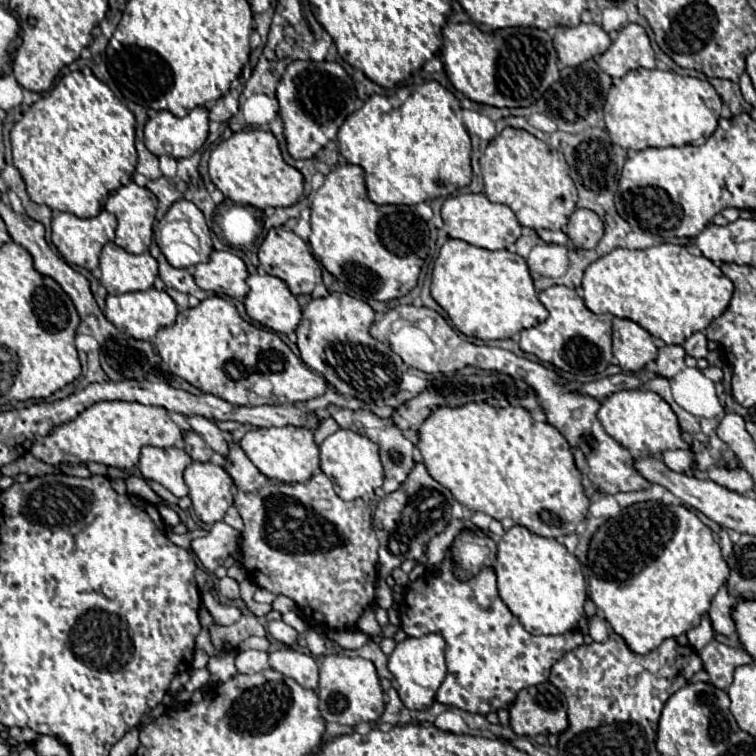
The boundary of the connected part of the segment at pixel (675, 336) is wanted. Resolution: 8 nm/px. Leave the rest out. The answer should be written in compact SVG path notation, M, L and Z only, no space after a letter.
M661 243L641 251L619 247L599 257L585 269L583 291L585 305L593 313L609 313L613 317L631 319L667 345L681 345L689 335L693 335L693 331L705 331L713 319L725 313L733 297L733 283L721 273L721 269L713 261L705 259L703 255L695 255L683 245Z

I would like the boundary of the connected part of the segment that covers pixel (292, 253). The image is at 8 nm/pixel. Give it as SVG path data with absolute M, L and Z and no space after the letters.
M283 227L271 229L267 233L265 241L259 247L259 261L261 261L261 267L269 275L279 277L281 281L285 281L293 295L309 295L315 289L315 285L321 283L321 265L311 255L307 243L299 235L295 235L293 231L283 229Z

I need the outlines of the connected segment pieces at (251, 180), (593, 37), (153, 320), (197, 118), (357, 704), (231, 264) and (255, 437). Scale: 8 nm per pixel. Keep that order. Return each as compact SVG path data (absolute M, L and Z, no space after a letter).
M245 129L219 143L209 159L209 177L215 187L231 201L239 205L253 205L259 209L291 207L303 195L301 171L285 163L275 135L263 129Z
M579 23L577 27L557 27L553 37L559 61L569 67L577 67L587 59L601 57L609 45L611 37L595 23Z
M147 289L147 291L137 291L137 293L123 293L123 295L109 295L107 297L107 307L105 307L105 317L125 335L133 339L155 339L157 331L163 327L169 327L175 323L177 317L177 305L175 301L165 293L157 289Z
M197 107L189 111L187 117L179 119L169 111L159 111L155 119L145 125L145 147L161 157L169 155L173 159L191 157L203 147L209 135L209 111Z
M327 655L323 659L319 669L319 711L325 721L355 727L363 721L377 721L383 709L383 689L371 661L347 655Z
M213 251L209 263L199 263L193 269L195 283L217 295L227 295L231 299L245 299L249 293L245 263L229 251Z
M269 427L253 429L239 441L251 463L267 477L283 483L307 483L321 467L319 447L313 441L313 431L305 427Z

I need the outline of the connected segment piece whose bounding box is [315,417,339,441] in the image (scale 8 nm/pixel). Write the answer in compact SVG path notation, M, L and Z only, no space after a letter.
M327 417L325 419L325 423L321 423L321 427L317 427L317 431L315 431L315 439L325 439L325 437L329 437L331 433L335 433L339 429L339 425L335 423L335 419L331 419L331 417Z

